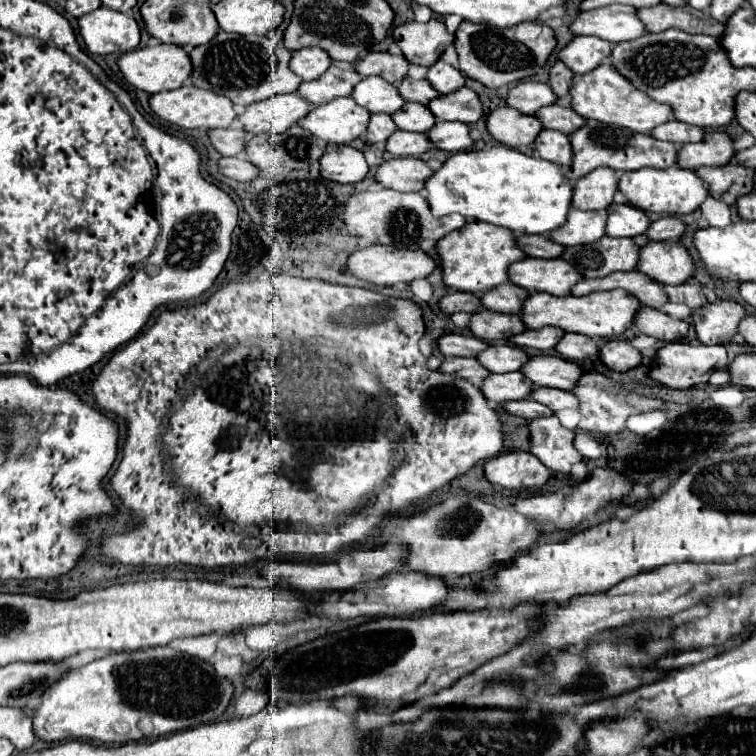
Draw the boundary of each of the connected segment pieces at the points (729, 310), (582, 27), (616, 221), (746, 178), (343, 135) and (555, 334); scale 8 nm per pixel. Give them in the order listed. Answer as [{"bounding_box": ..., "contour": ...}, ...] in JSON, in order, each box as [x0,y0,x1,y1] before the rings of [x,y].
[{"bounding_box":[693,300,747,344],"contour":[[[721,300],[693,310],[693,326],[703,344],[729,344],[747,310],[735,300]]]},{"bounding_box":[571,4,647,44],"contour":[[[611,4],[597,10],[581,12],[579,18],[571,24],[571,32],[575,36],[599,36],[613,44],[627,42],[631,38],[641,38],[643,34],[647,34],[647,30],[643,30],[643,22],[635,18],[635,10],[635,6]]]},{"bounding_box":[607,204,649,238],"contour":[[[613,204],[609,208],[609,218],[607,218],[607,234],[615,238],[623,236],[639,236],[645,234],[649,228],[649,218],[643,210],[631,206],[631,204]]]},{"bounding_box":[697,162,755,206],"contour":[[[737,162],[719,168],[703,166],[697,170],[697,176],[709,184],[711,196],[723,200],[729,206],[733,206],[739,196],[749,194],[755,188],[755,170],[745,168]]]},{"bounding_box":[299,96,371,144],"contour":[[[345,96],[313,108],[299,124],[331,144],[349,144],[367,132],[369,118],[371,112],[367,108]]]},{"bounding_box":[509,326,563,350],"contour":[[[545,326],[541,330],[525,330],[523,334],[517,334],[517,336],[511,336],[509,340],[515,344],[515,346],[521,346],[521,348],[535,348],[535,350],[549,350],[549,348],[555,348],[555,342],[559,342],[559,338],[563,338],[563,330],[559,328],[553,328],[553,326]]]}]

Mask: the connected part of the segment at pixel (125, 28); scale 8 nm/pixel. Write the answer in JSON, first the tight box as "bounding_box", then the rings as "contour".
{"bounding_box":[79,6,141,56],"contour":[[[105,6],[81,16],[79,26],[87,50],[101,56],[129,52],[137,48],[141,40],[141,26],[133,16],[107,10]]]}

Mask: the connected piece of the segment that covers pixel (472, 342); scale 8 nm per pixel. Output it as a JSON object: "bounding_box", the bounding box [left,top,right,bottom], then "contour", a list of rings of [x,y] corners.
{"bounding_box":[439,334,487,356],"contour":[[[445,334],[439,338],[439,348],[443,354],[455,354],[455,356],[475,356],[487,350],[487,342],[475,338],[475,336],[463,336],[463,334]]]}

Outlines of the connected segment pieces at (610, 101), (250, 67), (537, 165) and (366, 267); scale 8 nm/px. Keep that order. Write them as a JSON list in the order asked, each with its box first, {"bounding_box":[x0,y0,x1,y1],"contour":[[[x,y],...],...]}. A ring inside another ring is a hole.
[{"bounding_box":[571,64,671,134],"contour":[[[601,64],[593,72],[577,74],[571,82],[571,94],[571,106],[583,118],[593,118],[605,124],[617,124],[641,134],[649,134],[655,126],[671,120],[671,108],[667,104],[651,102],[647,94],[635,90],[635,86],[631,86],[631,82],[627,82],[627,78],[623,78],[623,74],[619,74],[611,64]]]},{"bounding_box":[189,32,303,106],"contour":[[[219,32],[209,44],[193,48],[189,56],[193,62],[191,82],[199,88],[213,90],[229,98],[237,106],[249,106],[275,94],[295,92],[303,82],[289,68],[291,52],[283,44],[277,44],[273,52],[267,52],[267,36],[241,36]]]},{"bounding_box":[425,146,573,236],"contour":[[[493,146],[493,148],[487,148],[487,150],[469,150],[469,152],[457,152],[453,154],[431,178],[427,178],[425,182],[425,196],[429,200],[429,206],[433,210],[435,216],[447,216],[447,214],[463,214],[465,218],[469,220],[481,220],[481,222],[489,222],[489,224],[497,224],[497,226],[503,226],[503,228],[509,228],[513,230],[515,236],[523,236],[523,234],[549,234],[551,230],[563,226],[563,222],[567,222],[567,214],[569,214],[569,208],[571,208],[571,202],[573,202],[573,186],[569,184],[567,176],[563,174],[561,166],[555,164],[555,162],[547,162],[539,156],[527,156],[527,154],[521,154],[519,150],[513,150],[509,146]]]},{"bounding_box":[347,246,435,286],"contour":[[[369,246],[369,248],[359,248],[353,252],[347,260],[347,268],[353,276],[363,278],[367,282],[373,282],[377,286],[393,286],[399,282],[413,282],[417,278],[427,278],[435,270],[435,260],[419,250],[399,250],[395,246]]]}]

